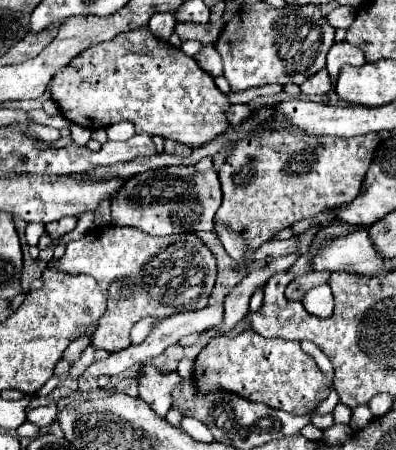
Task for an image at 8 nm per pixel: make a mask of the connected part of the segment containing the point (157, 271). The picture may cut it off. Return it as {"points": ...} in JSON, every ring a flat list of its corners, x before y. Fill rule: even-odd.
{"points":[[115,225,97,227,83,239,67,243,67,251,59,259,57,269,65,273,87,273,103,289,107,311,99,319,93,345,109,353,129,347,129,331,143,317,167,317,179,311,207,307,217,277,215,255,195,233,153,237,135,227]]}

